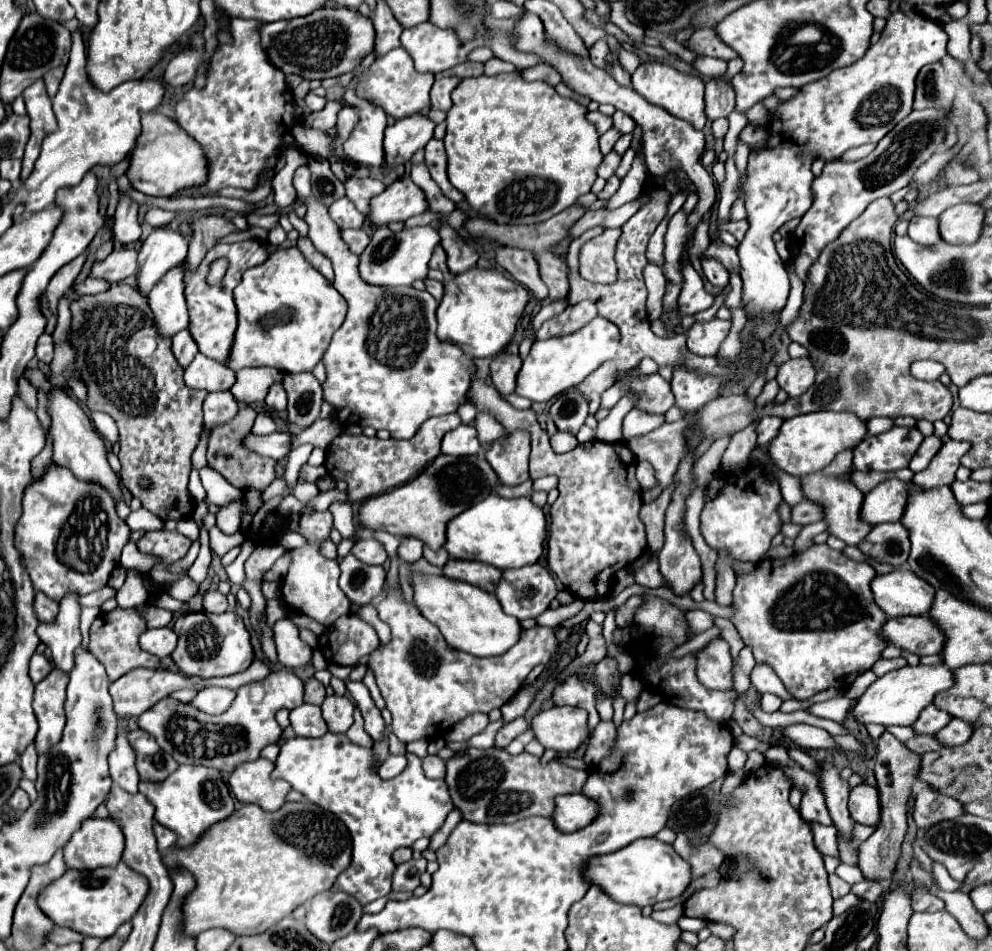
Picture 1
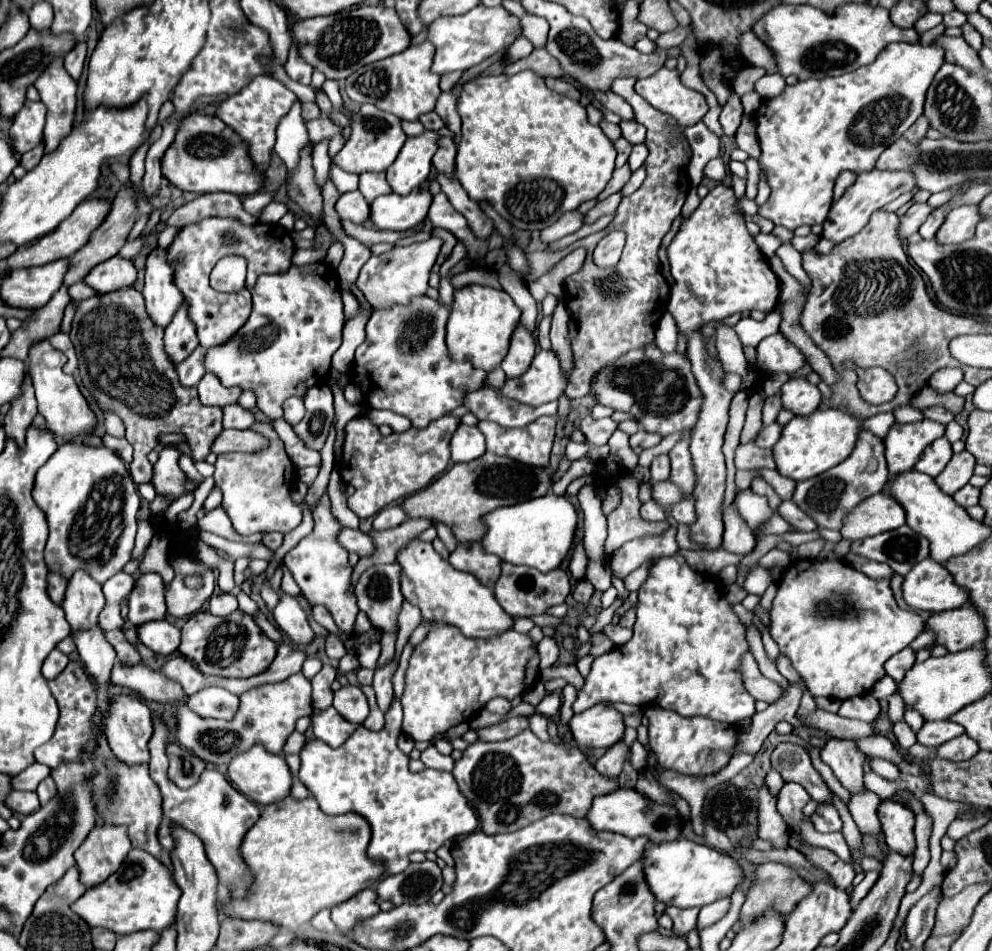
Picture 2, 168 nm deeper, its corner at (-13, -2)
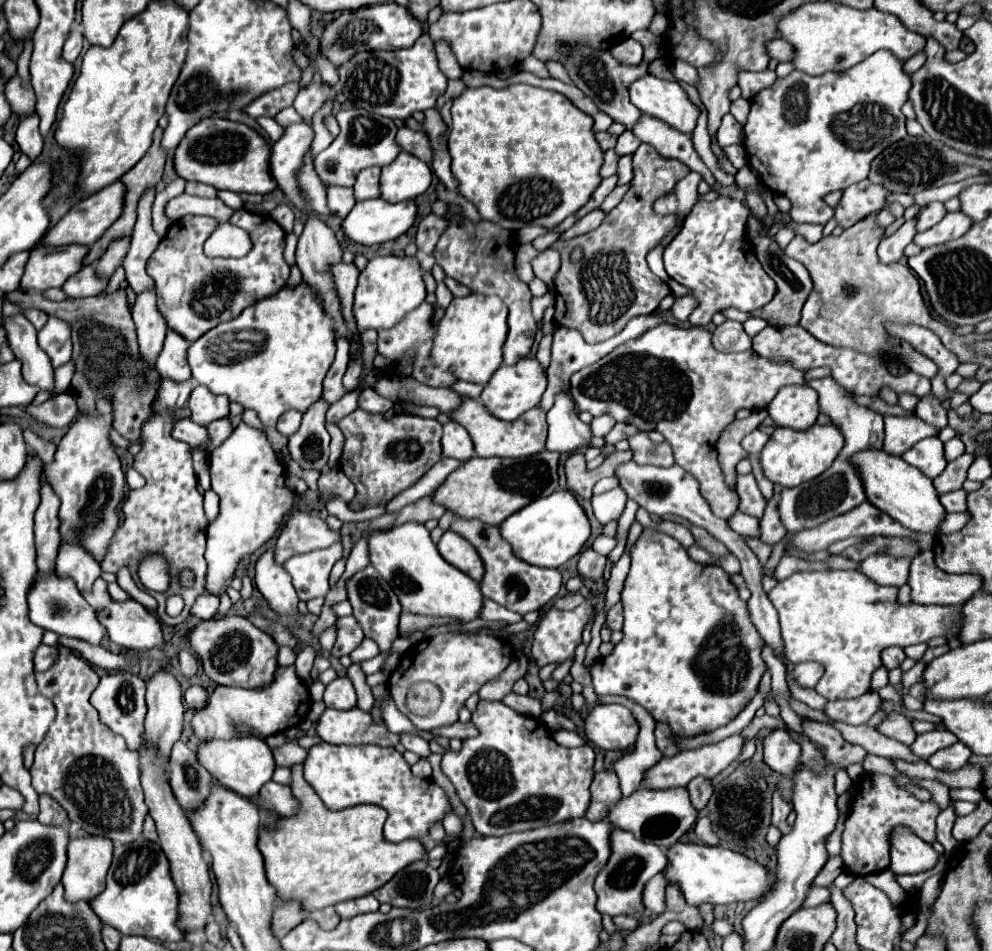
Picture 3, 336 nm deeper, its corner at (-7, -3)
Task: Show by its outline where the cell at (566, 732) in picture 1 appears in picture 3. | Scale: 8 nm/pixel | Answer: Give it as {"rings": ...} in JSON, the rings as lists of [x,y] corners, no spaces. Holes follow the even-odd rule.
{"rings":[[[620,704],[594,706],[584,722],[586,738],[602,750],[628,750],[636,744],[638,722],[634,714]]]}

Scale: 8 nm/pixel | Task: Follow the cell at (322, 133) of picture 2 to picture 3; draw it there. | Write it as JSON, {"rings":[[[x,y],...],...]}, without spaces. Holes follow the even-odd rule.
{"rings":[[[292,106],[280,110],[280,114],[276,114],[274,120],[276,120],[280,126],[290,126],[290,124],[294,124],[294,122],[302,122],[302,118],[296,114],[296,110],[294,110]]]}

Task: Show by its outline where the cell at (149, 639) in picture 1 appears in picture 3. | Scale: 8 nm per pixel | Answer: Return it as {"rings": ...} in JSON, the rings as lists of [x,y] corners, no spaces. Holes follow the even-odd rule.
{"rings":[[[134,598],[110,602],[104,610],[96,612],[96,616],[110,640],[122,648],[150,650],[164,644],[158,618]]]}

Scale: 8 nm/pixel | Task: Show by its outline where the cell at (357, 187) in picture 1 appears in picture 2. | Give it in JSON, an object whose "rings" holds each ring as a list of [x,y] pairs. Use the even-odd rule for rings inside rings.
{"rings":[[[362,173],[360,175],[360,183],[358,183],[358,191],[364,195],[364,199],[368,203],[372,203],[380,195],[392,193],[384,173]]]}

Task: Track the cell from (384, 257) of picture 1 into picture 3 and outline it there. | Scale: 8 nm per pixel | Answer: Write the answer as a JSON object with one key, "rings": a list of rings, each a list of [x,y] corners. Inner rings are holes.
{"rings":[[[378,256],[372,258],[358,278],[358,286],[354,292],[354,320],[358,332],[364,330],[382,330],[392,328],[400,322],[408,312],[412,312],[426,298],[426,288],[422,282],[422,268],[416,258],[408,256]]]}

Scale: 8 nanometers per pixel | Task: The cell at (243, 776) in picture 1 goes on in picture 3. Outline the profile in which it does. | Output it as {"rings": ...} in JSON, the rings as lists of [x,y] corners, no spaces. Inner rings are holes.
{"rings":[[[232,738],[232,740],[220,740],[220,742],[202,742],[196,750],[198,762],[214,776],[214,780],[220,782],[220,786],[250,798],[258,794],[258,790],[272,778],[274,772],[274,758],[268,748],[268,744],[260,738]]]}

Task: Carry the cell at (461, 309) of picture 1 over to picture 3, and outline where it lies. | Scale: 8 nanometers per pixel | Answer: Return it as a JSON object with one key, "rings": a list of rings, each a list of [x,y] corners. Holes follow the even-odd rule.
{"rings":[[[470,294],[464,298],[454,298],[442,316],[442,322],[436,326],[434,346],[430,350],[434,366],[452,370],[452,376],[456,376],[458,380],[486,384],[504,362],[502,346],[508,336],[506,316],[508,308],[496,296]]]}

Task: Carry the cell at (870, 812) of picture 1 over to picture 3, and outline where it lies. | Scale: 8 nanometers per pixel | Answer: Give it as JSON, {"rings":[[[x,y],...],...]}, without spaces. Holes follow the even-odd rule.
{"rings":[[[896,828],[892,834],[892,862],[890,870],[894,874],[922,874],[936,866],[940,854],[926,844],[924,840],[916,838],[910,830]]]}

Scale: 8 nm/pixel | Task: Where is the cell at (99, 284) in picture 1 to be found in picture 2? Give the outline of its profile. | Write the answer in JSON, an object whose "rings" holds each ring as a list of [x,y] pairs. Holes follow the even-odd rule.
{"rings":[[[80,281],[80,283],[74,283],[74,285],[68,289],[68,293],[70,293],[72,301],[80,301],[80,299],[92,297],[96,291],[94,291],[90,285],[86,285],[84,281]]]}

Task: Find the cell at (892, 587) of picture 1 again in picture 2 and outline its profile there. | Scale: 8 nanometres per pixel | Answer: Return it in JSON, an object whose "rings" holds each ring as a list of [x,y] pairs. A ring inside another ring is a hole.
{"rings":[[[928,557],[916,563],[904,577],[902,599],[914,611],[938,613],[962,607],[968,601],[968,595],[954,583],[948,569]]]}

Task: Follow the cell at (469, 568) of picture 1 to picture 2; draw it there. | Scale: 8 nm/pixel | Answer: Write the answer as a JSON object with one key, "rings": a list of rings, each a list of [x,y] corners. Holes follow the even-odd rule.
{"rings":[[[478,543],[458,545],[454,553],[450,553],[450,565],[458,571],[472,573],[482,585],[494,585],[500,577],[502,561],[496,555],[482,551]]]}

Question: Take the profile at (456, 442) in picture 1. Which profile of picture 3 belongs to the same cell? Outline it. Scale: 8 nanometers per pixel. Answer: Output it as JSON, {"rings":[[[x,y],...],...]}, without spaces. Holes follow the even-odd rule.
{"rings":[[[456,422],[444,424],[442,436],[442,454],[456,460],[470,460],[474,456],[474,444],[464,426]]]}

